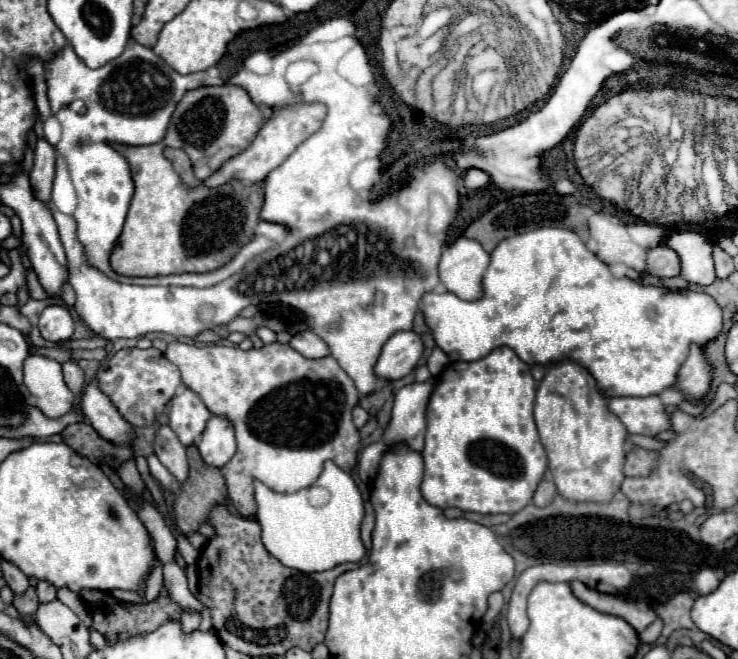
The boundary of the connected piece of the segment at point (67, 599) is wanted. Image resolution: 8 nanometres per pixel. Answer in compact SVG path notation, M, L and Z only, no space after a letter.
M60 588L60 590L58 590L58 598L60 598L72 612L76 612L76 616L80 616L80 620L82 620L86 626L92 626L92 616L88 614L86 606L82 606L84 602L82 602L82 598L80 598L78 592L72 592L72 590L68 590L68 588Z

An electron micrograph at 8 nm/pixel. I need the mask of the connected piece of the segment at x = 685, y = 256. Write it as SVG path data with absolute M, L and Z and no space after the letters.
M690 230L674 232L666 238L666 246L678 252L682 260L682 276L690 284L708 286L716 280L712 244L702 234Z

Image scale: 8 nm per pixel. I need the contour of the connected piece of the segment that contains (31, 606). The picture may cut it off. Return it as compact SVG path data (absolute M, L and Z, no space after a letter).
M30 586L24 594L16 594L12 604L16 606L16 610L20 612L22 618L32 618L34 612L36 612L36 608L38 608L38 604L40 604L38 596L36 596L36 588Z

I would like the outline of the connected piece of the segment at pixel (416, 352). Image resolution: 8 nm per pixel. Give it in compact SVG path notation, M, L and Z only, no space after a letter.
M406 330L406 332L392 334L390 340L384 344L382 354L376 362L374 368L376 376L388 380L404 378L416 368L422 352L424 352L424 344L416 332Z

